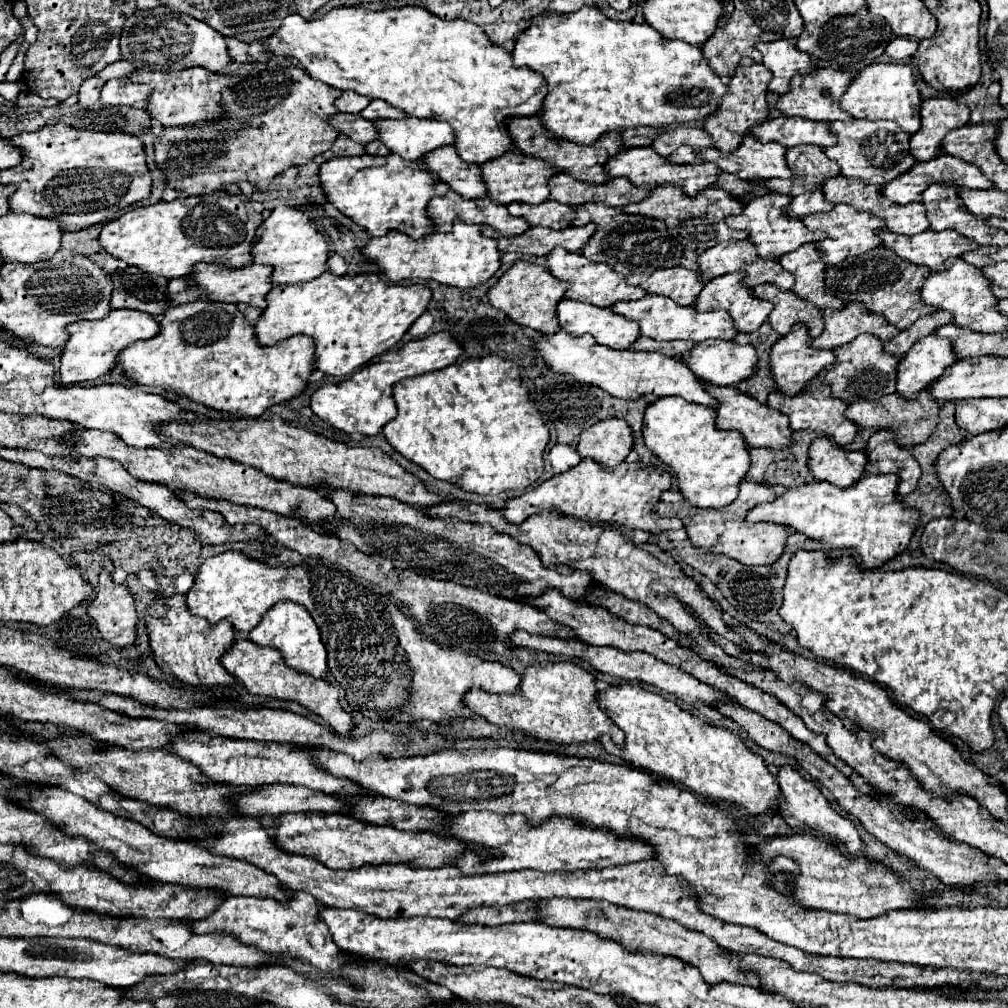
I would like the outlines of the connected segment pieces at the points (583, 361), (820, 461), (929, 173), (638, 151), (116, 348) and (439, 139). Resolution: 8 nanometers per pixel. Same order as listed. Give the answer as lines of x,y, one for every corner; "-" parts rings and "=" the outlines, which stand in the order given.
557,332
553,336
543,336
537,342
539,354
543,360
559,374
569,374
579,382
599,386
601,390
609,392
611,396
623,400
639,400
645,394
653,394
655,398
663,396
681,396
687,402
703,404
717,408
719,402
705,390
705,382
695,376
681,358
663,356
657,352
635,352
635,350
611,350
607,346
599,346
591,336
569,336
567,332
=
819,436
809,448
809,470
817,480
827,480
835,486
855,484
867,464
865,452
849,452
833,444
831,438
=
941,154
929,162
917,162
909,172
897,176
895,180
891,180
889,184
883,186
883,196
891,202
897,204
911,204
911,202
921,202
921,194
927,186
931,184
947,184
947,186
957,186
957,188
977,188
977,190
989,190
993,188
993,184
983,176
983,172
979,172
979,168
975,168
969,162
963,162
955,156
949,154
=
627,148
605,164
609,176
625,176
633,184
659,184
661,166
669,164
653,148
=
111,310
109,316
101,320
81,320
67,326
69,340
65,344
65,352
61,356
61,380
63,384
79,384
87,380
97,380
109,374
119,364
119,352
137,340
149,340
159,334
159,322
147,312
135,310
=
403,118
403,120
375,120
379,140
405,160
417,162
425,154
455,142
455,132
447,122
429,118

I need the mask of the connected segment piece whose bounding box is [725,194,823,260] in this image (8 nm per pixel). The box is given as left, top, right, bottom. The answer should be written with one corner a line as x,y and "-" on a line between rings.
765,194
765,196
753,198
739,216
729,216
725,222
735,230
747,230
753,244
757,246
757,252
761,258
777,260
779,256
787,254
787,252
791,252
791,250
795,250
807,242
823,240
821,230
809,232
805,228
805,224
801,222
801,218
787,216
787,204
789,202
791,202
791,196
787,196
787,194

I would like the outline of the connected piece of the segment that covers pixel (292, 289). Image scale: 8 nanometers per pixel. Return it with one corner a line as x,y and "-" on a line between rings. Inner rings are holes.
323,272
303,284
279,284
267,294
267,308
255,322
257,340
273,346
295,334
311,336
317,342
317,370
327,376
347,376
391,350
409,326
427,310
429,286
395,286
375,274
335,276

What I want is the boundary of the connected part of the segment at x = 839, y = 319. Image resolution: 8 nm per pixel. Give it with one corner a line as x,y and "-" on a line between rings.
849,302
843,310
825,310
823,316
825,316
825,330
819,338
811,340
813,348
833,350
837,346
855,340
855,336
863,332
875,334
877,338
887,342
901,332
893,324
887,324
883,316
869,312
859,302

